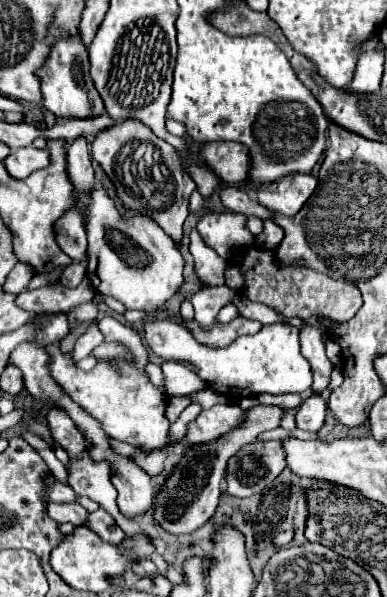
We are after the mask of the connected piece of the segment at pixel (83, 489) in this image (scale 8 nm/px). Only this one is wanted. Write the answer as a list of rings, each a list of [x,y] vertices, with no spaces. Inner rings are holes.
[[[87,452],[83,454],[83,460],[71,460],[69,484],[75,490],[75,494],[87,496],[95,500],[101,508],[105,508],[127,536],[135,536],[141,532],[135,520],[119,514],[119,508],[115,504],[117,490],[111,484],[111,468],[107,462],[93,462]]]

